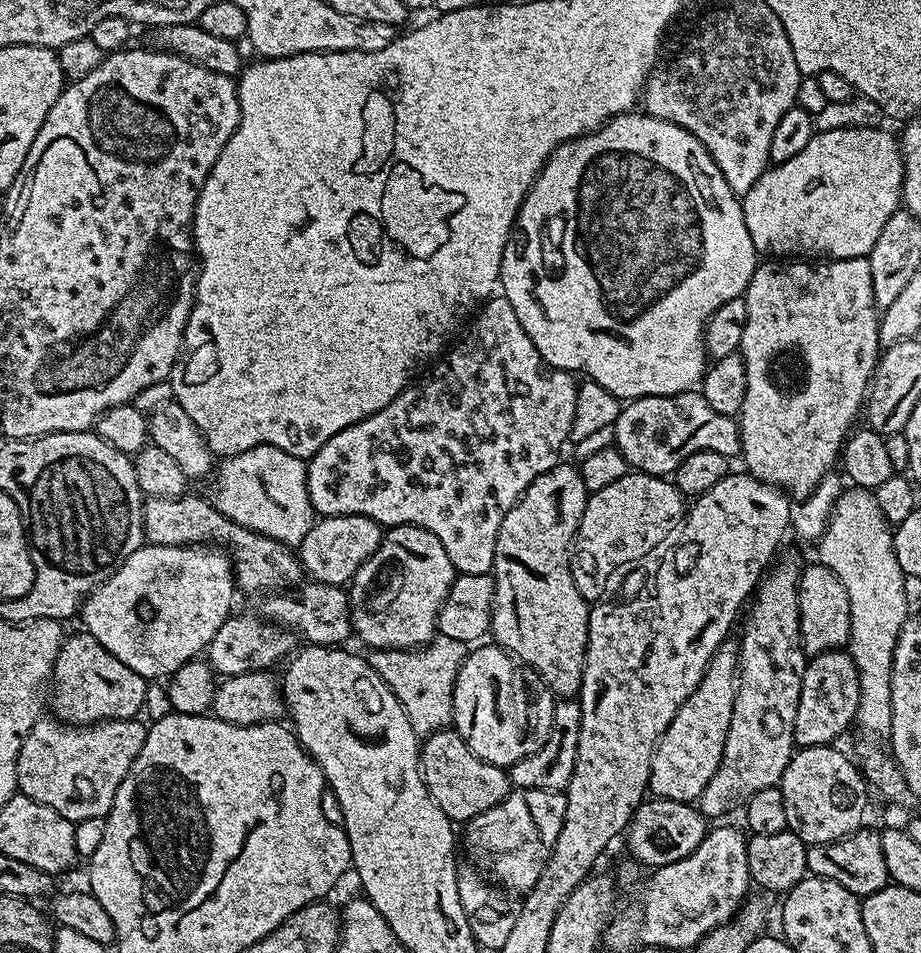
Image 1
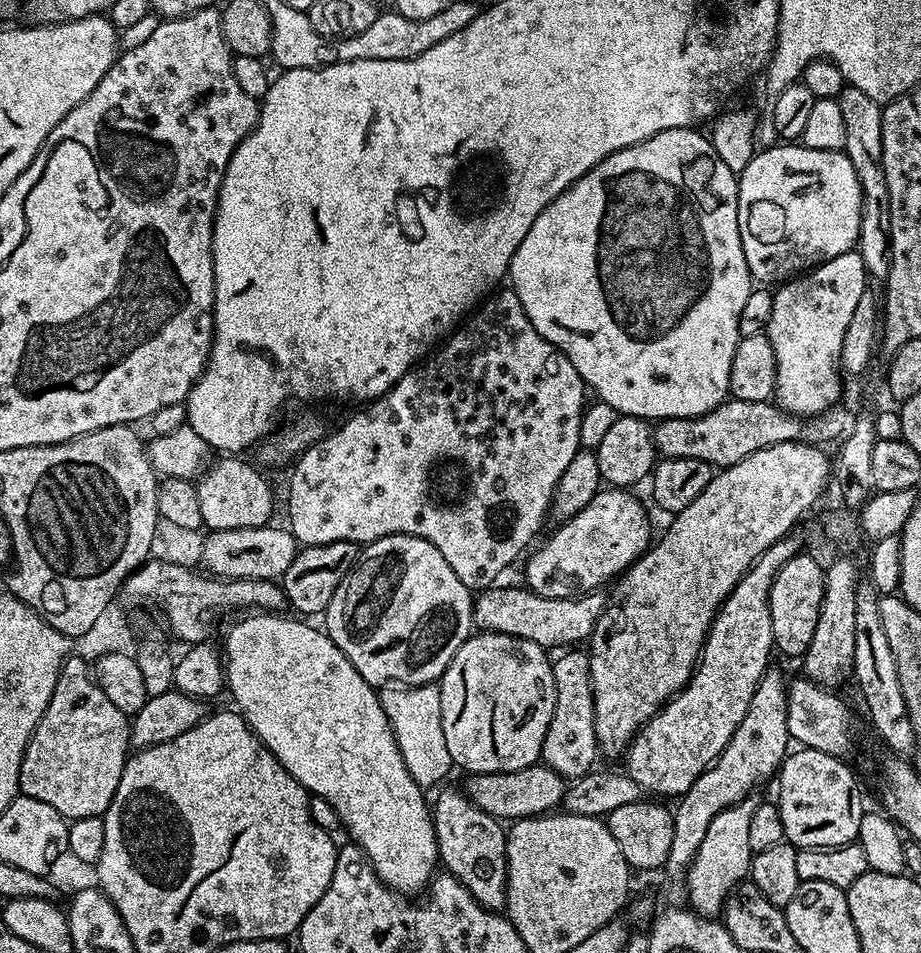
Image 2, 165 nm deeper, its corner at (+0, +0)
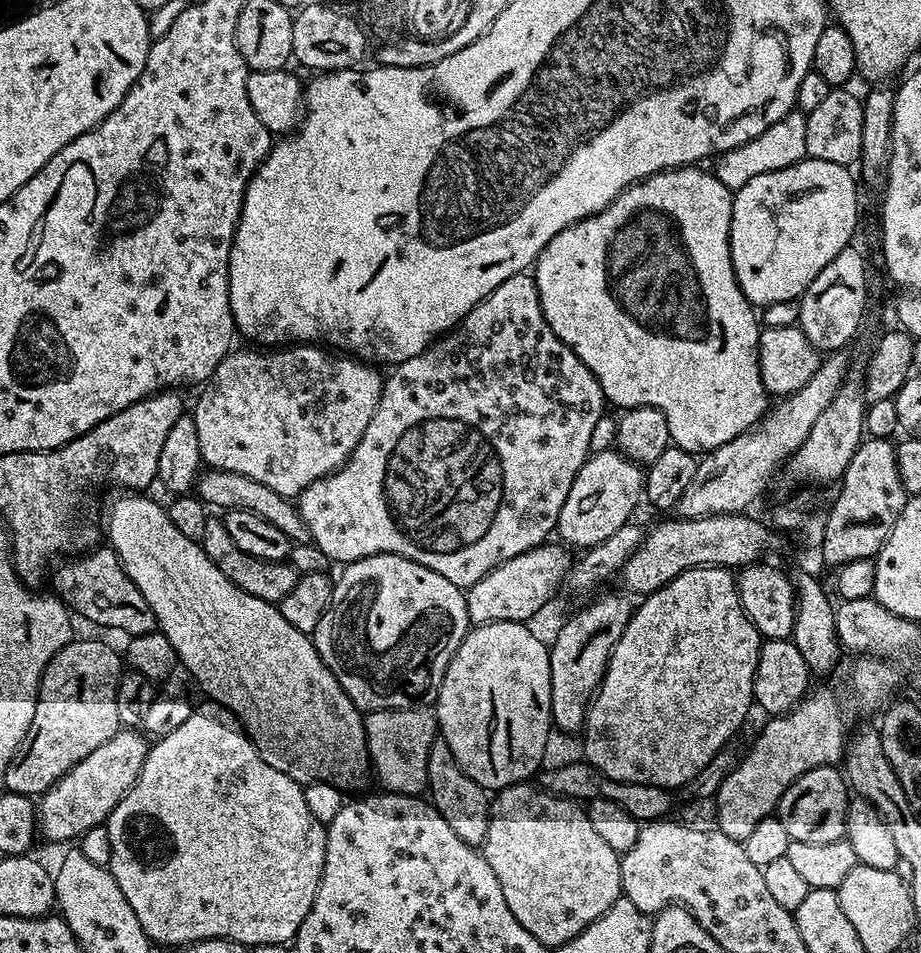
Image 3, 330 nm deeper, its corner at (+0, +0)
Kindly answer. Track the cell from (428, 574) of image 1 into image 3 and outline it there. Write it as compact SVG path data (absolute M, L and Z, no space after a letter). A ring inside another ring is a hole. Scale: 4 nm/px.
M398 554L367 556L361 560L356 560L352 564L343 565L341 572L344 573L340 577L338 575L335 577L332 586L330 606L322 614L322 622L318 622L316 631L311 633L311 638L322 658L322 662L334 674L334 678L338 678L338 682L342 686L342 690L346 690L350 702L354 702L354 706L364 714L374 710L386 710L387 708L426 708L435 705L442 686L442 678L446 674L458 646L470 631L468 597L465 589L459 588L454 582L450 582L450 578L446 578L410 558L402 558Z

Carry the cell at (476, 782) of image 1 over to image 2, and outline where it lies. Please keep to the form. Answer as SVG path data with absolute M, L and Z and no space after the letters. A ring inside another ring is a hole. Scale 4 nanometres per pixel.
M543 762L531 764L521 772L477 772L467 777L462 791L478 810L496 817L501 822L515 822L526 816L542 816L559 809L564 803L566 781L563 776L547 768Z

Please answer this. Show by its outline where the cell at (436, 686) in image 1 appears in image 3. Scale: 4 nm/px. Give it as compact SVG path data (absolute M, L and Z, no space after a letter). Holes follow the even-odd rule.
M387 708L374 710L364 716L364 729L368 739L368 758L371 771L380 779L380 788L403 796L420 796L428 787L428 759L430 746L438 738L435 711L426 708Z

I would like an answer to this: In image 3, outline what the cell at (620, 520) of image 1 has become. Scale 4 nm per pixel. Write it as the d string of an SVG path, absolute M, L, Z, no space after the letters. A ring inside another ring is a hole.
M545 542L526 550L474 582L466 592L469 621L476 626L493 620L528 622L535 612L542 611L551 602L552 595L567 581L569 569L574 563L573 553L563 543L552 543Z

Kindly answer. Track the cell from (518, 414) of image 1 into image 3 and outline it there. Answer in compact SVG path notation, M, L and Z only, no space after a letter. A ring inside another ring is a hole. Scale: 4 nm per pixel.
M528 272L506 278L498 290L478 302L478 306L474 306L474 310L470 310L470 314L466 314L466 318L451 332L439 337L422 354L395 365L389 372L392 373L387 373L374 418L370 418L366 434L362 434L348 461L338 471L306 486L306 490L300 493L298 507L302 522L306 522L308 535L316 548L337 565L352 564L374 554L398 554L450 578L450 582L467 590L502 562L536 548L555 533L558 514L562 514L562 502L566 502L566 494L570 494L570 486L574 486L578 470L592 452L590 433L598 418L605 415L604 391L598 378L590 374L578 354L563 344L554 330L550 330L542 314L536 277Z

